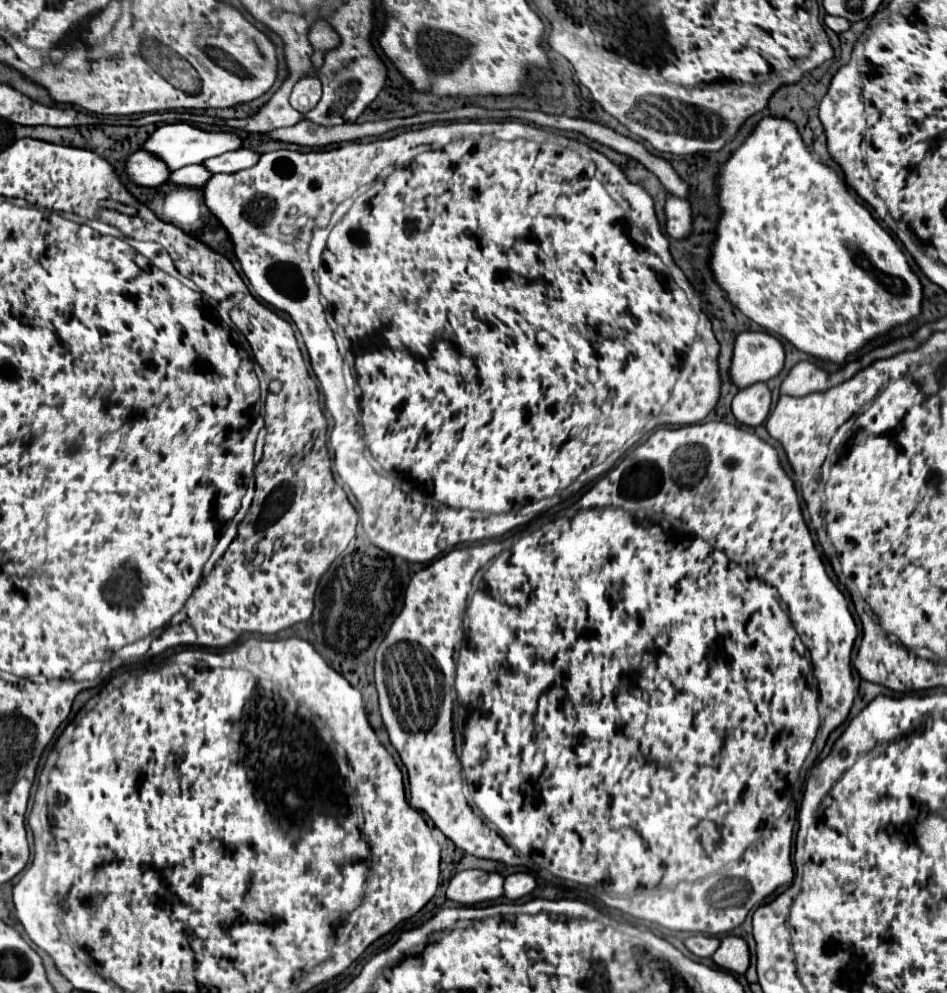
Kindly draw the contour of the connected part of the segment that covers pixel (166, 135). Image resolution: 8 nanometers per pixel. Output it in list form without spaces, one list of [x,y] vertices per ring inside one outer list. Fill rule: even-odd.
[[[163,124],[157,126],[157,130],[153,134],[149,134],[149,138],[143,142],[143,150],[157,156],[161,162],[165,162],[165,166],[169,170],[177,170],[189,164],[201,164],[205,158],[213,158],[231,150],[237,150],[241,146],[239,136],[231,134],[231,132],[205,132],[199,130],[195,126],[189,124]]]

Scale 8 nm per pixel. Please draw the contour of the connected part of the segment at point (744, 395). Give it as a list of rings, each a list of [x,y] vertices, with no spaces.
[[[759,382],[757,386],[749,386],[745,390],[739,390],[731,404],[735,418],[745,426],[763,424],[769,414],[769,408],[771,408],[771,392],[763,382]]]

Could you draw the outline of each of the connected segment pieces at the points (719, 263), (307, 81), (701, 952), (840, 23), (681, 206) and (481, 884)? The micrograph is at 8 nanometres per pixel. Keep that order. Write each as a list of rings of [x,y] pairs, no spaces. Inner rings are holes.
[[[775,116],[761,118],[759,126],[755,126],[749,132],[749,136],[745,138],[745,142],[727,158],[725,164],[721,164],[721,168],[715,176],[715,186],[717,186],[721,214],[715,224],[715,240],[709,246],[709,250],[711,250],[709,268],[711,268],[713,280],[725,292],[729,304],[735,306],[749,320],[757,322],[761,328],[765,328],[765,332],[785,338],[789,344],[793,344],[793,348],[797,348],[805,354],[811,354],[817,360],[843,364],[849,354],[855,354],[865,344],[869,344],[873,338],[885,336],[895,326],[903,326],[921,314],[923,286],[921,286],[917,274],[911,270],[905,254],[901,252],[897,242],[891,238],[891,234],[887,230],[883,230],[881,224],[871,216],[871,212],[855,200],[855,196],[849,192],[845,178],[837,170],[823,164],[809,152],[809,148],[803,144],[803,138],[801,138],[795,122],[791,122],[787,118],[775,118]]]
[[[305,76],[293,86],[289,102],[299,112],[306,113],[311,107],[315,107],[320,98],[321,82],[313,76]]]
[[[697,934],[697,936],[689,936],[685,938],[685,946],[691,954],[695,954],[697,958],[711,958],[713,952],[717,950],[719,946],[719,940],[715,936],[703,936],[703,934]]]
[[[825,16],[825,26],[827,28],[831,28],[833,32],[837,32],[837,34],[841,34],[841,32],[845,32],[845,30],[849,30],[849,22],[845,22],[845,18],[833,18],[833,16]]]
[[[667,192],[665,216],[667,216],[667,222],[665,222],[667,236],[685,238],[689,234],[691,210],[689,210],[689,202],[685,202],[685,198],[677,198],[677,196]]]
[[[463,870],[455,874],[447,886],[445,896],[457,904],[473,906],[501,896],[503,878],[499,874],[483,874],[479,870]]]

